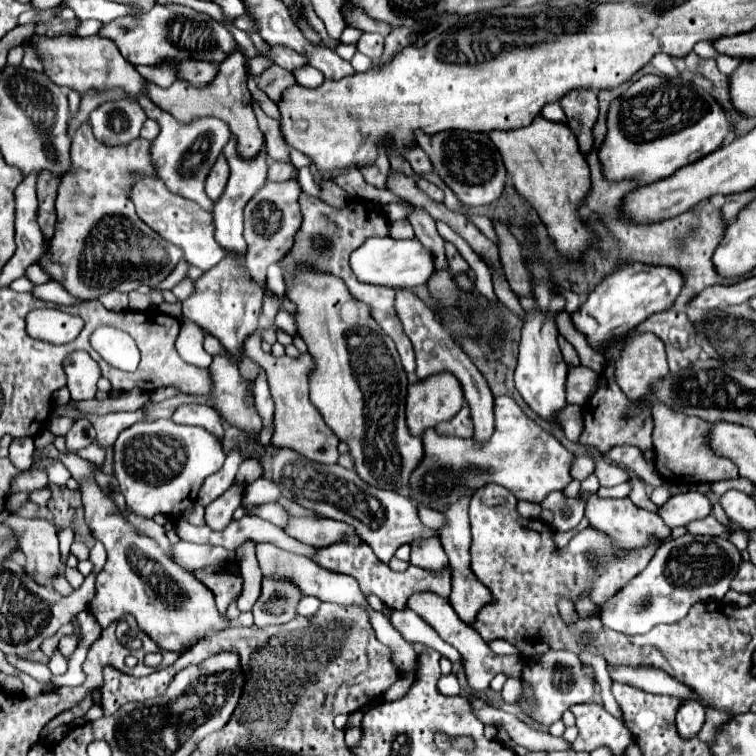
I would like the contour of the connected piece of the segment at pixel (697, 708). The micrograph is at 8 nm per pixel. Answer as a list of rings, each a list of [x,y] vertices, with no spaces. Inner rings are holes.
[[[682,699],[680,701],[680,709],[676,715],[676,727],[678,733],[684,739],[692,739],[698,735],[698,731],[704,725],[704,705],[696,699]]]

